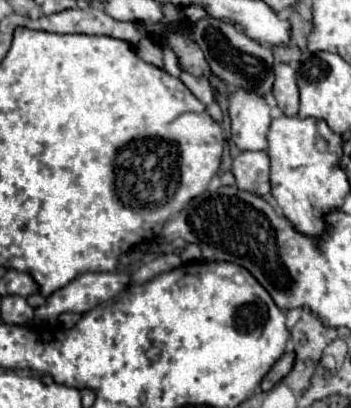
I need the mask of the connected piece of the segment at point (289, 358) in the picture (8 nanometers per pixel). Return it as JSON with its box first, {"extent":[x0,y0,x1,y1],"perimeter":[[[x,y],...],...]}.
{"extent":[260,351,296,391],"perimeter":[[[294,351],[286,353],[282,359],[278,359],[276,365],[270,369],[270,373],[264,377],[264,383],[260,385],[262,391],[270,391],[278,381],[282,381],[282,377],[286,377],[290,373],[290,369],[294,367],[294,359],[296,359]]]}

